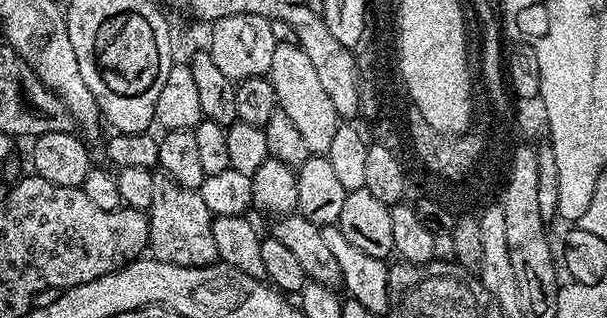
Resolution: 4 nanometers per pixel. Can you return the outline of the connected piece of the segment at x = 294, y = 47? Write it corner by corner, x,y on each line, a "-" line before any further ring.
279,43
271,52
269,80
275,89
275,99
280,110
293,119
298,132
305,139
305,145
315,155
325,155
333,134
341,124
341,117
335,110
336,98
320,82
309,55
297,43

